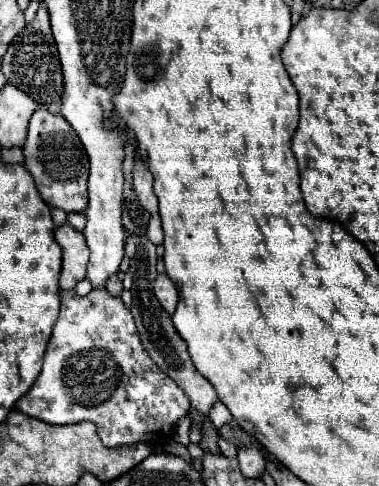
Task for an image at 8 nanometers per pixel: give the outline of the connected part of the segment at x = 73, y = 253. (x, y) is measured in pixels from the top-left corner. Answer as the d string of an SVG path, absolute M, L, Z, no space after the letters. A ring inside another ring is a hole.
M68 223L54 229L54 239L62 247L62 273L60 273L60 287L74 289L78 281L86 277L86 263L88 263L88 247L84 235L72 229Z

